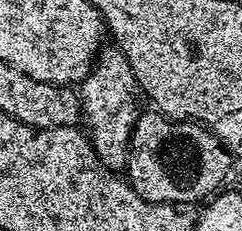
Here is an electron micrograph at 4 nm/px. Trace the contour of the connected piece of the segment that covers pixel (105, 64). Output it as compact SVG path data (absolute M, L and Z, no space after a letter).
M108 45L101 50L95 63L92 64L91 73L79 83L78 94L82 123L86 128L86 134L92 143L94 153L99 157L100 163L109 167L111 171L123 172L128 166L128 148L132 145L132 130L138 118L136 98L141 98L142 92L134 77L134 69L130 69L130 61L126 61L126 57L120 52L119 47Z

